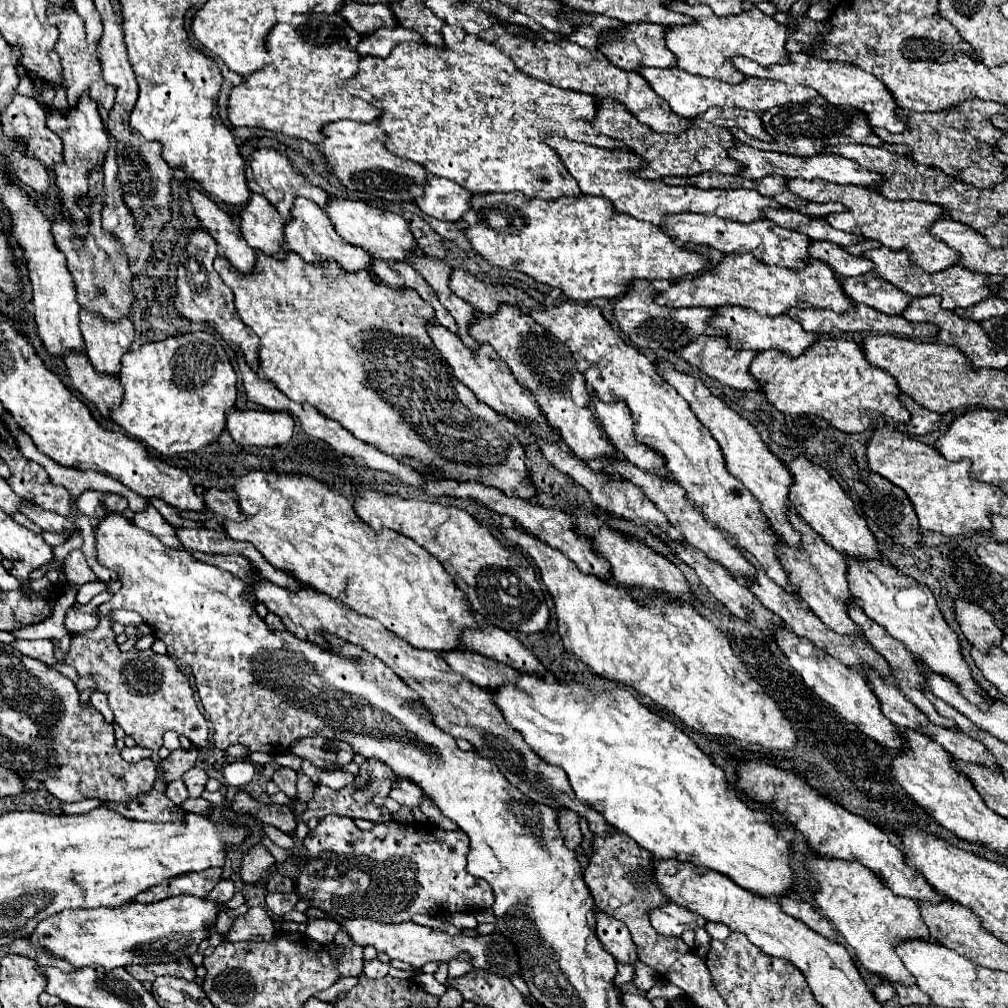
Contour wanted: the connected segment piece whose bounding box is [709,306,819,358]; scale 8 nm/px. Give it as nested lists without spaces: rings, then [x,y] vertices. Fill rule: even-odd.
[[[721,306],[717,308],[717,316],[709,322],[713,328],[721,328],[727,332],[729,336],[729,344],[737,350],[753,350],[753,352],[763,352],[763,350],[781,350],[787,352],[789,356],[797,358],[801,352],[805,352],[819,334],[809,334],[805,330],[801,330],[801,324],[793,322],[787,314],[785,316],[761,316],[755,310],[745,310],[739,306]]]

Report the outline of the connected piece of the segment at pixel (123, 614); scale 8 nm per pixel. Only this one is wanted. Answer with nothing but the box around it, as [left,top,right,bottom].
[111,610,147,626]

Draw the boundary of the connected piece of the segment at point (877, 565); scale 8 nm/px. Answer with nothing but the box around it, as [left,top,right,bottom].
[847,558,985,710]

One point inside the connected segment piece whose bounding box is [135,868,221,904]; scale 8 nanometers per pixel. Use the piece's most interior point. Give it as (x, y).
(199, 884)

